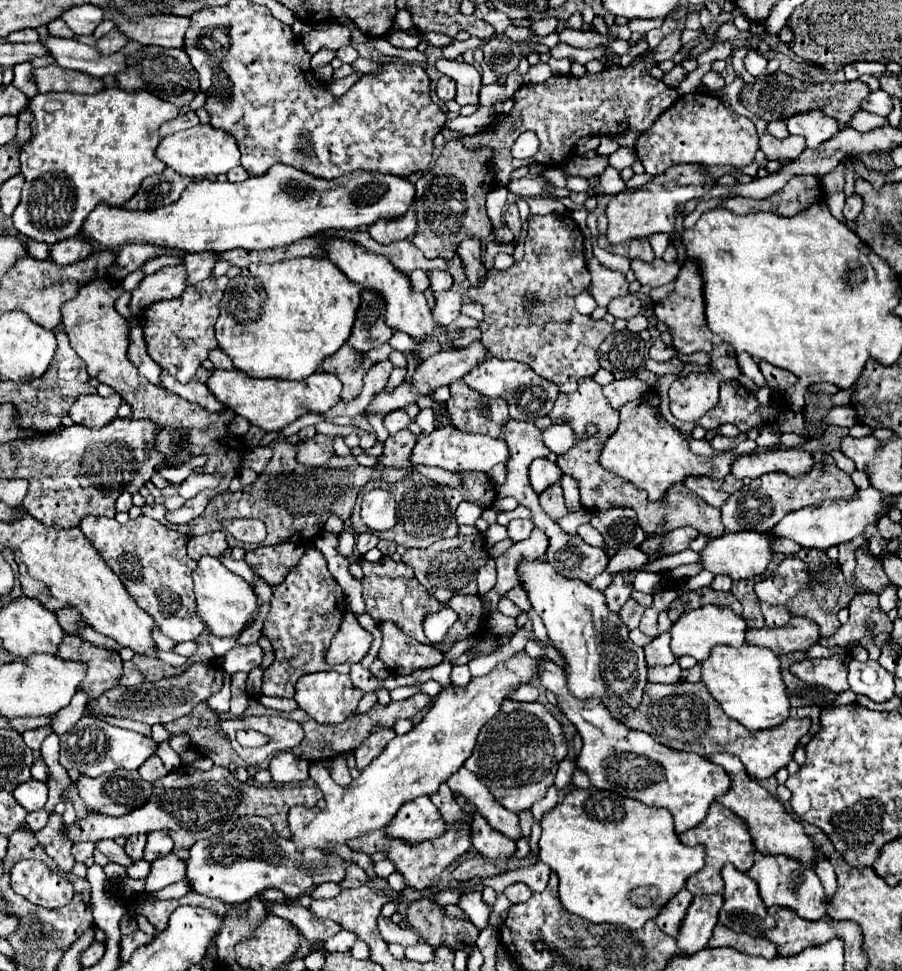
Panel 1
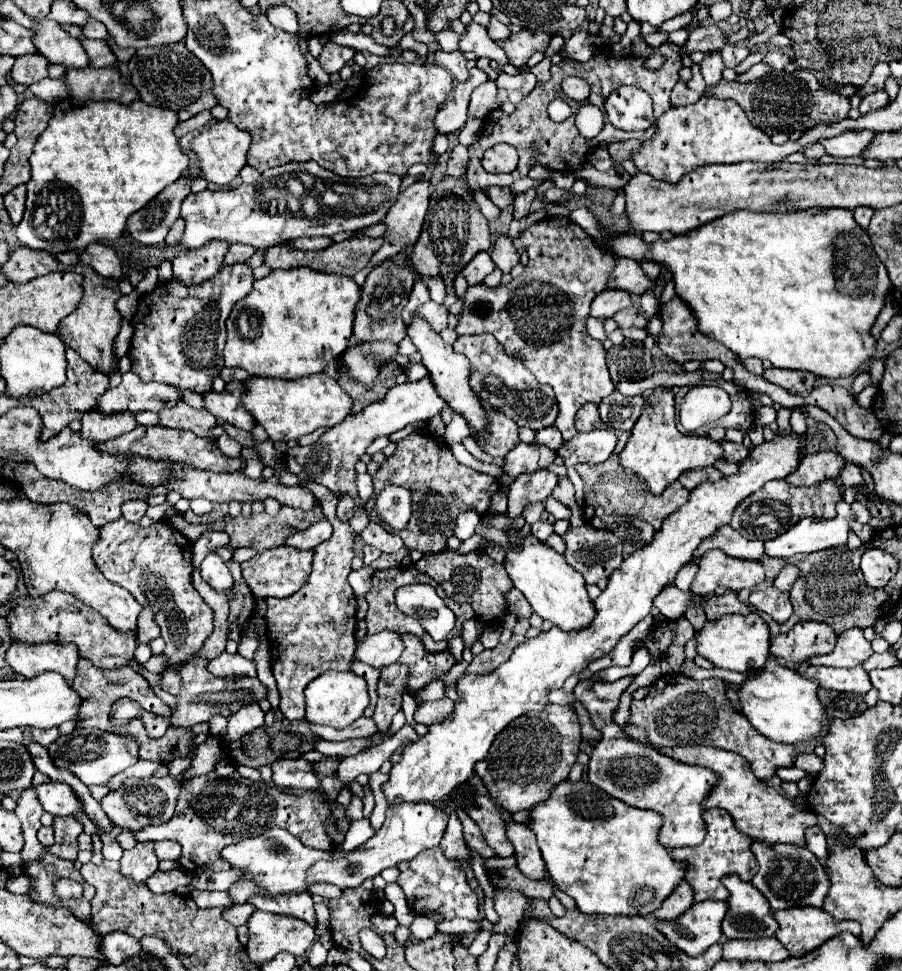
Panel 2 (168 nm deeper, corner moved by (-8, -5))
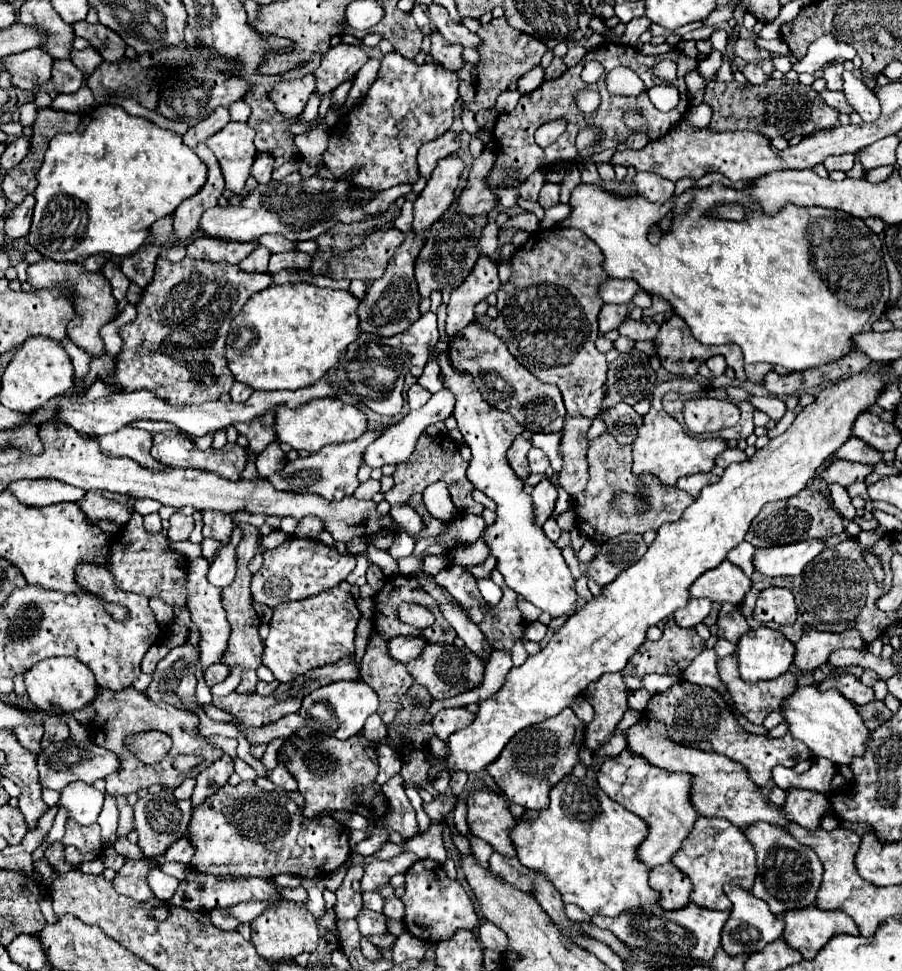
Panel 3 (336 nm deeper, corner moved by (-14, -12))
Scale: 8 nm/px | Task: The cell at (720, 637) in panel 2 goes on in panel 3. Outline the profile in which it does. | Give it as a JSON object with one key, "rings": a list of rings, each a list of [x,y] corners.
{"rings":[[[759,627],[741,637],[737,645],[739,673],[745,681],[763,681],[783,675],[795,657],[795,645],[769,627]]]}

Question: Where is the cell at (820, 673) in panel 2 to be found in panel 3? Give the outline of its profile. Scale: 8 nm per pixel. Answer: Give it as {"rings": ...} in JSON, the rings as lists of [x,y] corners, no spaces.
{"rings":[[[843,673],[843,675],[831,675],[827,677],[821,685],[819,685],[821,691],[827,691],[827,689],[837,689],[843,697],[847,697],[849,701],[857,703],[857,705],[867,705],[875,699],[873,695],[873,689],[871,687],[865,687],[857,677],[849,675],[849,673]]]}

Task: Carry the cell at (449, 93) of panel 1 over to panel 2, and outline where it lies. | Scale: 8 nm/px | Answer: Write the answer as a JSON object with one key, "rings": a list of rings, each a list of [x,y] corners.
{"rings":[[[471,68],[469,74],[471,74],[471,78],[469,78],[467,82],[457,84],[457,86],[453,88],[453,92],[449,94],[449,98],[445,100],[443,108],[439,110],[439,114],[437,114],[437,118],[435,118],[435,126],[437,126],[437,130],[439,130],[441,134],[451,134],[451,132],[463,128],[463,124],[465,124],[465,120],[467,120],[467,106],[469,106],[469,96],[471,96],[471,92],[473,92],[479,84],[487,82],[485,72],[481,72],[479,68]]]}

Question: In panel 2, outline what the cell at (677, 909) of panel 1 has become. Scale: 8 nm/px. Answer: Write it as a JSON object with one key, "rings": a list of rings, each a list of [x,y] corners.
{"rings":[[[681,882],[675,890],[673,896],[669,896],[659,910],[653,912],[657,920],[677,920],[677,916],[683,916],[691,906],[693,906],[693,890],[687,882]]]}

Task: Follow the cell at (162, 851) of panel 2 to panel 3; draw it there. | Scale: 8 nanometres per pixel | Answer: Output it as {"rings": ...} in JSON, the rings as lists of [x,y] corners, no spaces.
{"rings":[[[185,835],[183,839],[179,839],[179,843],[175,843],[173,847],[169,847],[169,851],[165,853],[165,861],[179,861],[179,863],[185,863],[189,865],[191,857],[193,857],[193,847],[191,847],[191,841],[189,841],[189,835]]]}

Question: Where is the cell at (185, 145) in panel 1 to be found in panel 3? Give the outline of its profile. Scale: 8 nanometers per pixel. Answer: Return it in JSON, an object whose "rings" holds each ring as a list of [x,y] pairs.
{"rings":[[[231,121],[223,131],[205,141],[221,165],[225,187],[235,193],[243,191],[245,181],[251,175],[251,165],[257,155],[253,137],[255,131],[247,123]]]}

